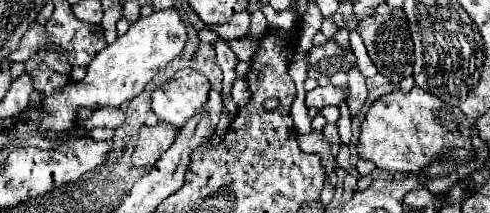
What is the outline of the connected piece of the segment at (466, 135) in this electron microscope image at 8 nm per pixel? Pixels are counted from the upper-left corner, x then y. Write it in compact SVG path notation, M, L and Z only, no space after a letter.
M417 85L409 93L397 89L379 97L363 117L357 153L361 159L371 161L385 171L417 173L427 167L433 157L445 153L445 149L473 149L471 125L473 121L465 117L461 109L445 105L445 101L441 101L433 93L423 91Z

